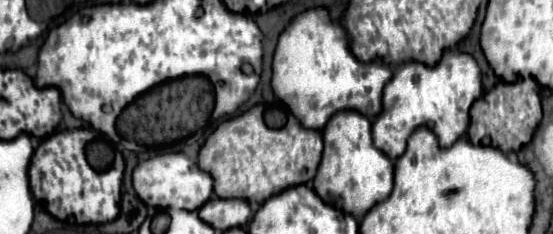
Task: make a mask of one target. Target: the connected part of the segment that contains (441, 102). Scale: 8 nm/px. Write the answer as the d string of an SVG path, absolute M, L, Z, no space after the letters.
M450 49L434 67L424 63L404 63L384 87L384 107L372 125L374 145L396 161L404 153L406 139L416 127L432 129L442 147L454 145L466 133L468 111L480 93L480 67L468 53Z

